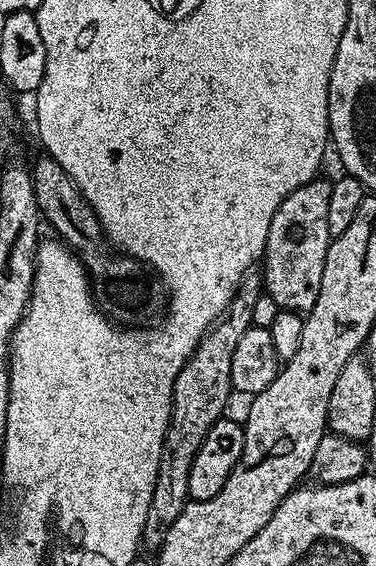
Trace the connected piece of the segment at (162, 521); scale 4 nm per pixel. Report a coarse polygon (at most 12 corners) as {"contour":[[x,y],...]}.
{"contour":[[262,277],[225,315],[175,378],[142,549],[160,549],[190,501],[191,462],[234,395],[231,357]]}

